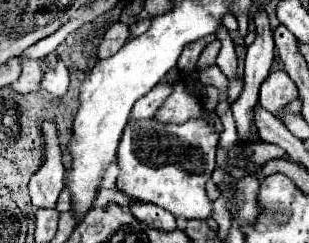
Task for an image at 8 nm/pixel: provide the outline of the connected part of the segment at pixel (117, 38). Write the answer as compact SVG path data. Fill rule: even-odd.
M122 21L114 23L114 25L104 33L104 37L102 37L100 45L98 45L98 57L102 59L102 57L114 55L114 53L128 41L128 37L130 37L130 27L128 27L128 23L122 23Z

